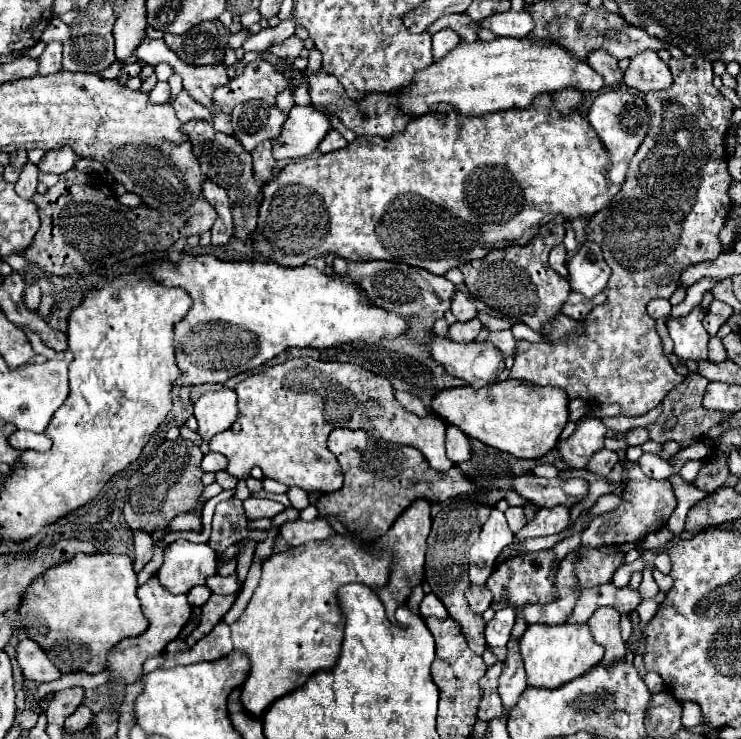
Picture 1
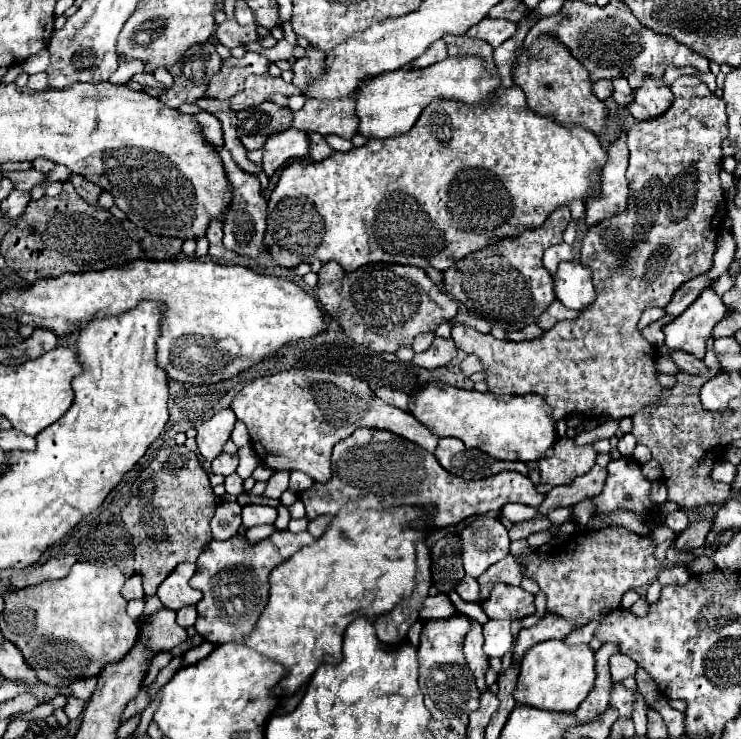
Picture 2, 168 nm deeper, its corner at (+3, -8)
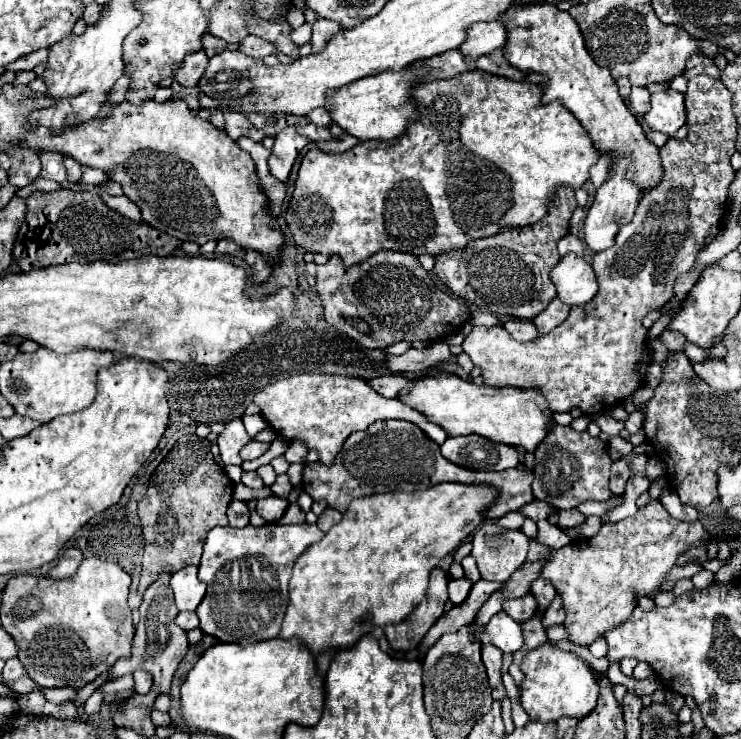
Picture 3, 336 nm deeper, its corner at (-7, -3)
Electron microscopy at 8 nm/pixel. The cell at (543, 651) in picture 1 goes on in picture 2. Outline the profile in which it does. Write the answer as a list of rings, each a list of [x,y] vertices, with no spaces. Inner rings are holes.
[[[543,641],[527,649],[521,661],[521,675],[515,687],[515,701],[545,711],[575,713],[595,681],[595,653],[589,645],[565,645],[563,641]]]

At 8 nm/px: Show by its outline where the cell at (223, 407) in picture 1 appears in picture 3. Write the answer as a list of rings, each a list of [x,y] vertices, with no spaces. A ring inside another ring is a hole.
[[[233,418],[225,424],[225,430],[217,436],[217,446],[221,450],[221,464],[241,464],[239,450],[249,442],[241,418]]]

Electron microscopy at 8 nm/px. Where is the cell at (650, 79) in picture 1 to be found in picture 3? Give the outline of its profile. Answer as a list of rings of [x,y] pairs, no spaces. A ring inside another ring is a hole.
[[[671,88],[651,94],[651,110],[643,114],[651,130],[659,130],[667,136],[673,136],[685,124],[685,106],[683,94]]]

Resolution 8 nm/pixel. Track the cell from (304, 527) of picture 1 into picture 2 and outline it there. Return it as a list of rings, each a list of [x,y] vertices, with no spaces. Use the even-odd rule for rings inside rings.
[[[275,531],[271,537],[249,543],[245,535],[235,535],[227,541],[211,541],[197,559],[197,571],[191,577],[191,587],[203,593],[203,599],[197,607],[195,631],[209,643],[245,643],[245,639],[255,631],[259,621],[259,613],[263,613],[269,601],[269,573],[287,561],[293,553],[297,553],[305,545],[313,545],[315,537],[309,531],[291,533],[291,531]]]

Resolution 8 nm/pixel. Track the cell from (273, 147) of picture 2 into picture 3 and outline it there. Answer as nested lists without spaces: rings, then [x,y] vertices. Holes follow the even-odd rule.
[[[287,126],[283,128],[277,136],[275,136],[275,146],[271,150],[269,156],[269,170],[271,174],[281,180],[287,182],[289,172],[293,168],[293,162],[297,158],[297,154],[309,144],[309,140],[305,136],[301,136],[297,132],[295,126]]]

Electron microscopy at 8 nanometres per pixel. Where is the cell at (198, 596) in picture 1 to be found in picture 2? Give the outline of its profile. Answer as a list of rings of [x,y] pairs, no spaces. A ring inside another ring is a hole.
[[[193,605],[191,607],[181,607],[177,611],[177,625],[181,625],[183,629],[193,627],[195,625],[195,619],[197,619],[197,611],[195,611]]]

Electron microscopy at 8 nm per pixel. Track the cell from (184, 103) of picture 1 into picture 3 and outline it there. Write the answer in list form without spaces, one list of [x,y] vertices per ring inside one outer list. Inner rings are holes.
[[[227,110],[227,112],[223,112],[223,114],[225,114],[225,132],[227,132],[227,136],[229,136],[231,140],[237,140],[239,136],[249,136],[249,138],[253,138],[253,140],[261,140],[261,132],[255,130],[255,128],[249,124],[249,120],[247,120],[245,114],[241,114],[241,112],[231,112],[231,110]]]

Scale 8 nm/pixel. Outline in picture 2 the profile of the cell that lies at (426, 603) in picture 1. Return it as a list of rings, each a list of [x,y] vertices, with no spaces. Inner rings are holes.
[[[435,595],[425,599],[425,605],[421,609],[421,619],[443,619],[443,617],[453,617],[455,613],[457,609],[449,597]]]

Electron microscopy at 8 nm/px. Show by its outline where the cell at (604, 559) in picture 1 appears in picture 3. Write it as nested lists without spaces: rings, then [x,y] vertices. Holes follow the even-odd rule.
[[[651,500],[645,508],[637,510],[637,516],[615,524],[603,524],[597,536],[575,540],[559,550],[547,548],[535,538],[529,538],[525,564],[543,562],[539,576],[551,580],[563,600],[569,638],[575,644],[589,646],[595,638],[603,636],[607,628],[627,620],[637,606],[637,596],[649,596],[661,588],[669,570],[675,566],[677,556],[687,550],[687,546],[699,542],[705,544],[709,536],[711,534],[701,522],[679,522],[669,516],[659,500]],[[633,582],[641,594],[633,592]]]

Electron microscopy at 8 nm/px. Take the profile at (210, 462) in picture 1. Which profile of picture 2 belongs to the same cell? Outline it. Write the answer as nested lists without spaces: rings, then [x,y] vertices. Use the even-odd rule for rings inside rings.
[[[221,453],[217,457],[217,461],[211,463],[211,469],[213,473],[221,473],[221,475],[231,475],[237,471],[237,465],[239,465],[239,455],[229,455],[229,453]]]

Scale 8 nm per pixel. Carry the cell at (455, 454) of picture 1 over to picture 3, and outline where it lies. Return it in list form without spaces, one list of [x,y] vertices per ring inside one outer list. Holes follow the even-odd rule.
[[[477,434],[447,438],[441,446],[441,454],[469,470],[507,470],[519,466],[519,452],[513,446],[503,446],[481,438]]]

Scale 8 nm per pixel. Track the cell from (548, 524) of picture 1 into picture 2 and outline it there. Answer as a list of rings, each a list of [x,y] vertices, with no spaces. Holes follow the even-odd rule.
[[[509,553],[503,561],[495,563],[493,567],[489,567],[489,569],[477,579],[479,585],[481,585],[481,601],[479,601],[479,603],[483,603],[485,599],[489,599],[489,593],[491,593],[491,589],[493,589],[495,583],[519,585],[521,579],[523,579],[521,571],[523,571],[523,569],[521,569],[521,565],[519,565],[519,559],[513,557],[511,553]]]

